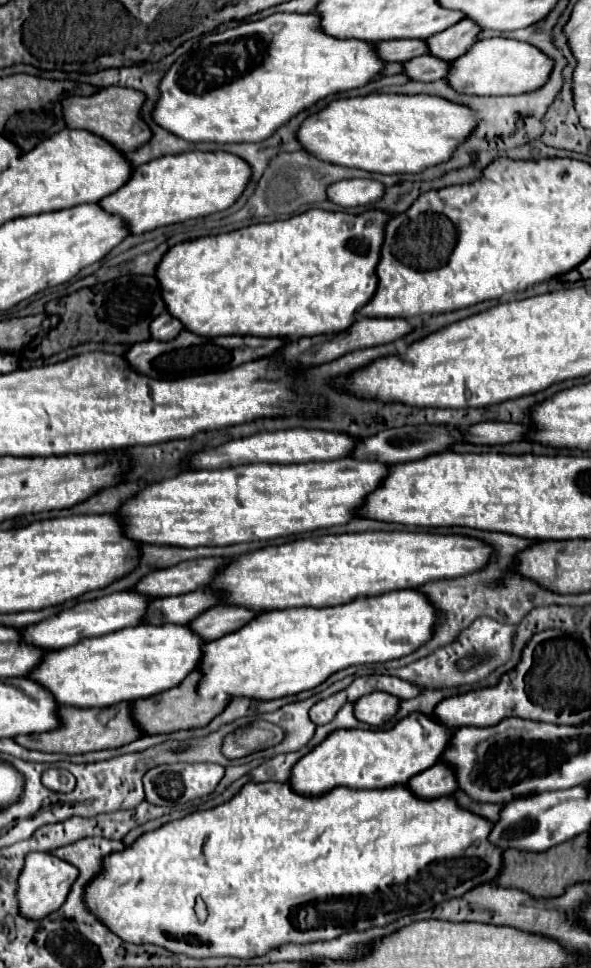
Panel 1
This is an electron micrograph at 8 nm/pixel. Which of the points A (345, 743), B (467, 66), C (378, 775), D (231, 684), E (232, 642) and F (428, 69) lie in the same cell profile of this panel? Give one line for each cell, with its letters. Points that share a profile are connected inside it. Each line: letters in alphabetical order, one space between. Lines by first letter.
A C
B
D E
F

